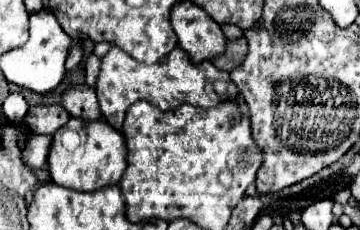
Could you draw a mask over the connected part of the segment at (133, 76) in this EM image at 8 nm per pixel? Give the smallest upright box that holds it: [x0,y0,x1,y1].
[96,46,224,126]

